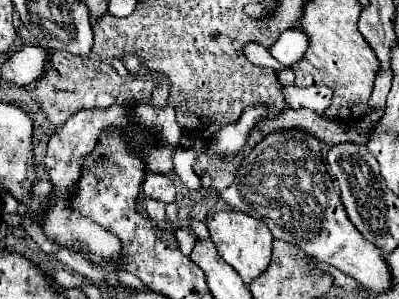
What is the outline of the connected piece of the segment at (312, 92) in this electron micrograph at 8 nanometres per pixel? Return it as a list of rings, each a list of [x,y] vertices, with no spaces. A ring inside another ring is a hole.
[[[286,86],[284,88],[284,98],[290,108],[310,108],[320,116],[324,116],[324,110],[330,106],[332,96],[334,90],[328,86],[308,86],[308,88]]]

